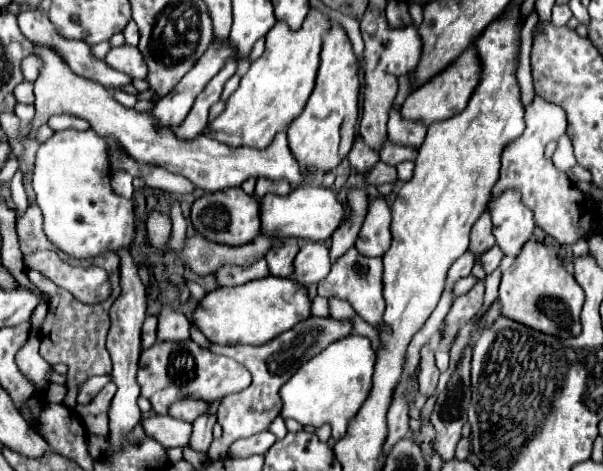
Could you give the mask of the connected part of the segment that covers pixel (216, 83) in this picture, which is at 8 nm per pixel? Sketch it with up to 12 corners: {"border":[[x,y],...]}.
{"border":[[236,60],[208,82],[186,120],[174,130],[178,140],[192,140],[206,128],[208,110],[220,100]]}

